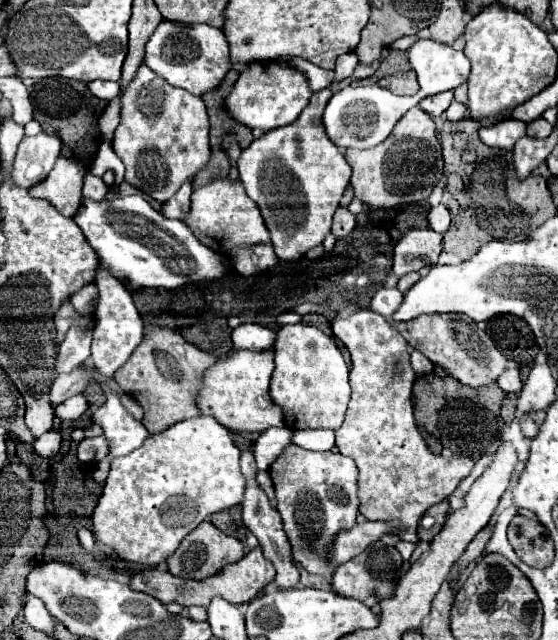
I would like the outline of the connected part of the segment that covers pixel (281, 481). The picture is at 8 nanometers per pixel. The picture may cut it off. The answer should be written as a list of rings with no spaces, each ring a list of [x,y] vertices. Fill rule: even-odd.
[[[296,444],[284,448],[278,460],[268,468],[276,488],[276,510],[282,516],[284,530],[290,538],[296,560],[314,574],[324,576],[330,582],[334,566],[326,562],[326,552],[340,530],[348,530],[356,524],[358,496],[356,496],[356,464],[348,456],[334,452],[312,452]]]

